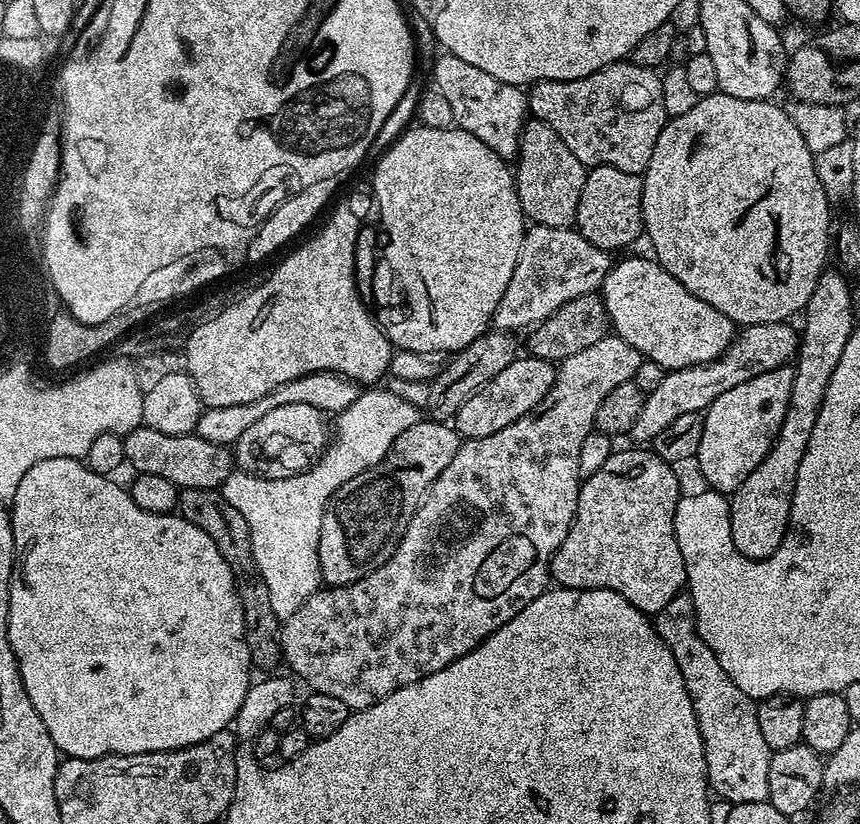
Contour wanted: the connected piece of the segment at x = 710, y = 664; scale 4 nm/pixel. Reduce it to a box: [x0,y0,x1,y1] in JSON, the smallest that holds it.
[654,591,773,805]

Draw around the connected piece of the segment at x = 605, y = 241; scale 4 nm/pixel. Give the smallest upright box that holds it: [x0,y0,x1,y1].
[574,166,644,253]

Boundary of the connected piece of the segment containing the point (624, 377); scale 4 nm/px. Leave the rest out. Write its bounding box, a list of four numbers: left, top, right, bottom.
[278,334,642,710]

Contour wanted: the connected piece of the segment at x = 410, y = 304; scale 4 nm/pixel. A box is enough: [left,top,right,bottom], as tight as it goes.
[370,126,526,352]

